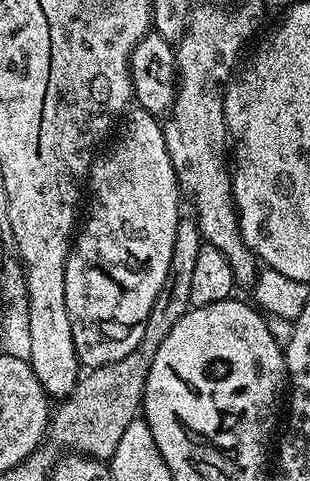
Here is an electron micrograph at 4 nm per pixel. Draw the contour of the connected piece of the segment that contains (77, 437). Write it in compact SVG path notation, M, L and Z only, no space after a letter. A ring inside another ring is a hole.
M190 215L179 216L168 275L164 279L164 287L160 287L160 295L156 295L156 303L148 315L140 343L136 343L136 347L132 347L124 359L116 359L116 363L107 365L95 365L87 372L90 373L87 377L86 374L79 376L78 386L59 404L62 405L59 409L57 406L53 410L48 426L48 441L62 449L58 451L109 462L128 423L139 420L152 359L156 359L156 351L160 351L164 335L168 335L168 331L172 331L172 327L176 327L176 323L180 323L180 319L192 308L192 274L196 268L196 255L200 255L203 244L197 220Z

